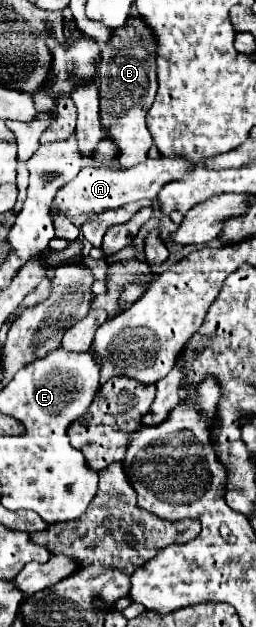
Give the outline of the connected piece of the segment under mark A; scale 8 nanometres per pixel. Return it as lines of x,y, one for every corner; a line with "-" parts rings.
147,159
143,165
131,167
131,169
109,169
105,165
101,167
83,167
79,175
69,181
65,187
59,189
59,193
53,199
51,215
63,215
63,217
91,217
99,215
111,209
119,209
125,203
139,201
139,199
155,199
157,191
167,185
167,181
175,181
179,177
185,177
191,173
191,165
187,165
183,159

